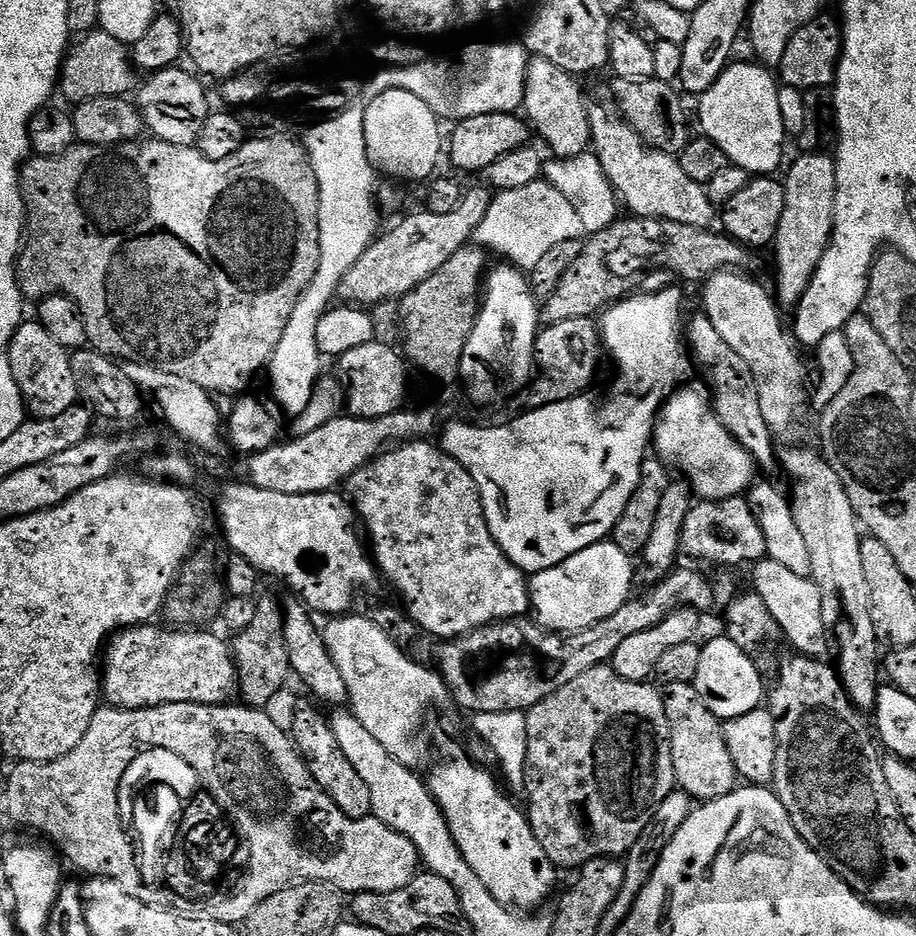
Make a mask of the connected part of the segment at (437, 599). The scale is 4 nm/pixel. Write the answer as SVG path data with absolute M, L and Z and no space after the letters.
M421 438L393 447L346 481L347 495L370 541L370 555L379 575L383 579L385 576L400 591L408 619L418 625L421 633L436 636L432 638L453 640L455 636L465 636L488 624L497 624L499 620L527 617L530 612L529 577L510 562L490 534L474 478L470 478L458 461L447 456L443 448L428 442Z

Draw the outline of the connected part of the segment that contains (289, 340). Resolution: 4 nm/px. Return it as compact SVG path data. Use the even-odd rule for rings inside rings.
M349 103L343 112L329 115L313 123L307 129L308 137L303 137L302 140L304 149L308 151L314 174L318 178L320 191L318 274L314 274L314 282L310 282L302 298L298 298L298 306L294 306L294 314L290 314L290 322L286 322L282 342L278 342L278 350L274 350L266 369L268 388L272 391L271 403L277 409L280 407L288 418L294 418L305 409L311 400L317 379L321 375L322 357L316 345L318 322L325 312L333 307L340 291L342 278L354 266L354 262L362 258L364 251L372 245L372 241L378 235L376 229L378 210L374 197L378 173L368 160L364 110L363 103Z

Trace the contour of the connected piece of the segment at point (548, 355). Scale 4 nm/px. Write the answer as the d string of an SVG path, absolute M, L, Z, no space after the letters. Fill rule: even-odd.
M570 318L570 322L541 327L536 337L534 379L530 387L520 393L519 403L524 403L523 407L531 410L587 393L600 368L600 352L602 356L602 337L595 319Z

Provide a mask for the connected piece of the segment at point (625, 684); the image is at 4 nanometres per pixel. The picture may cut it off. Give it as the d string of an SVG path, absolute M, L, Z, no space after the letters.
M599 664L594 666L594 670L586 670L586 674L578 674L574 682L566 682L562 690L554 690L554 694L542 698L538 706L528 709L526 713L526 770L522 785L522 791L528 795L526 815L534 830L534 838L538 838L538 846L546 850L546 858L550 858L550 862L555 864L557 869L573 868L576 870L591 860L627 856L630 846L638 842L638 834L642 834L642 830L646 830L646 825L650 823L650 818L654 818L654 810L662 806L666 794L670 794L675 788L676 775L674 774L674 758L670 750L670 726L666 722L666 706L661 689L655 683L627 681L608 664Z

